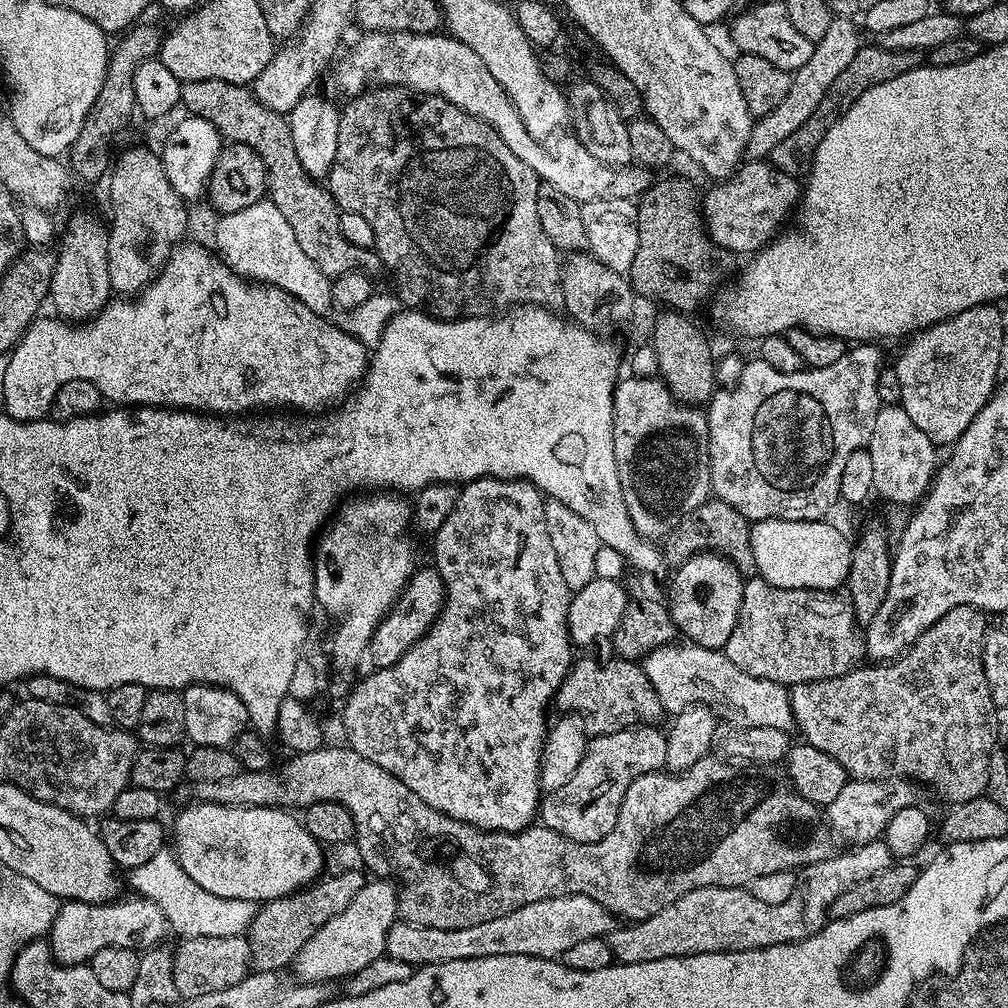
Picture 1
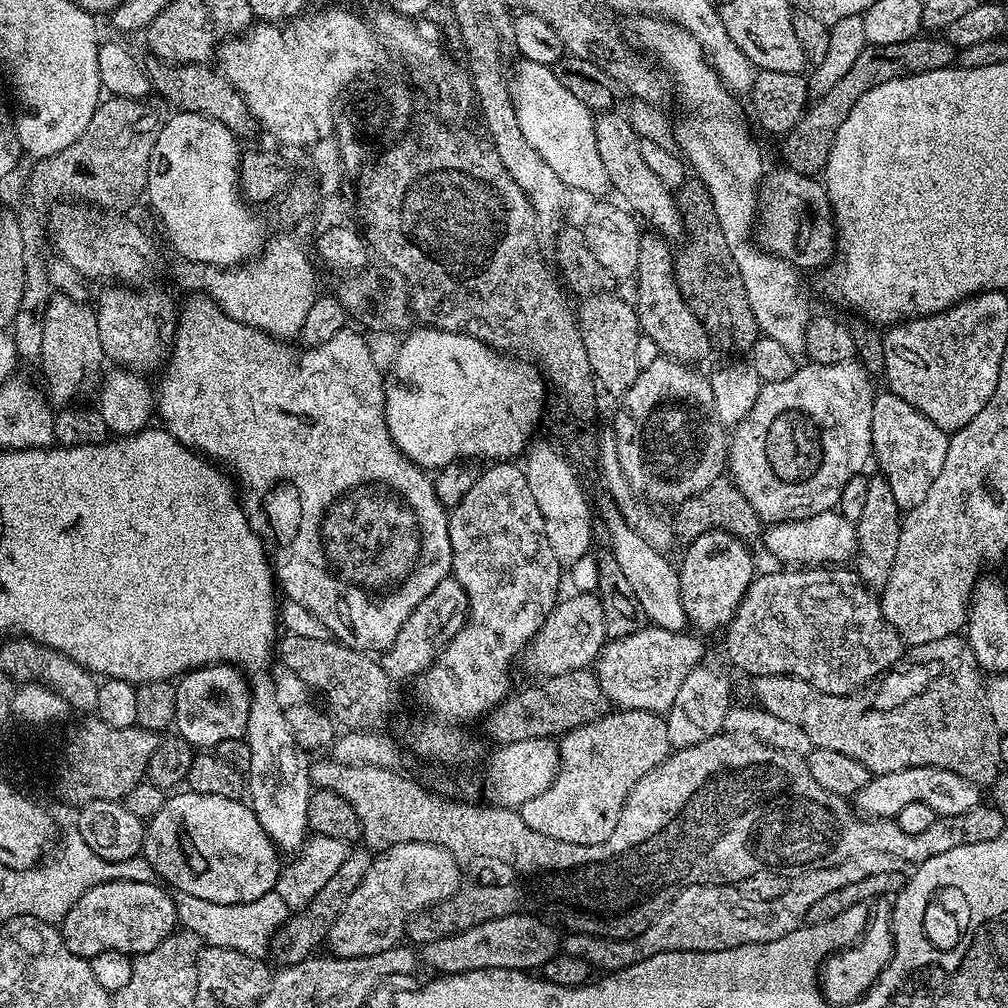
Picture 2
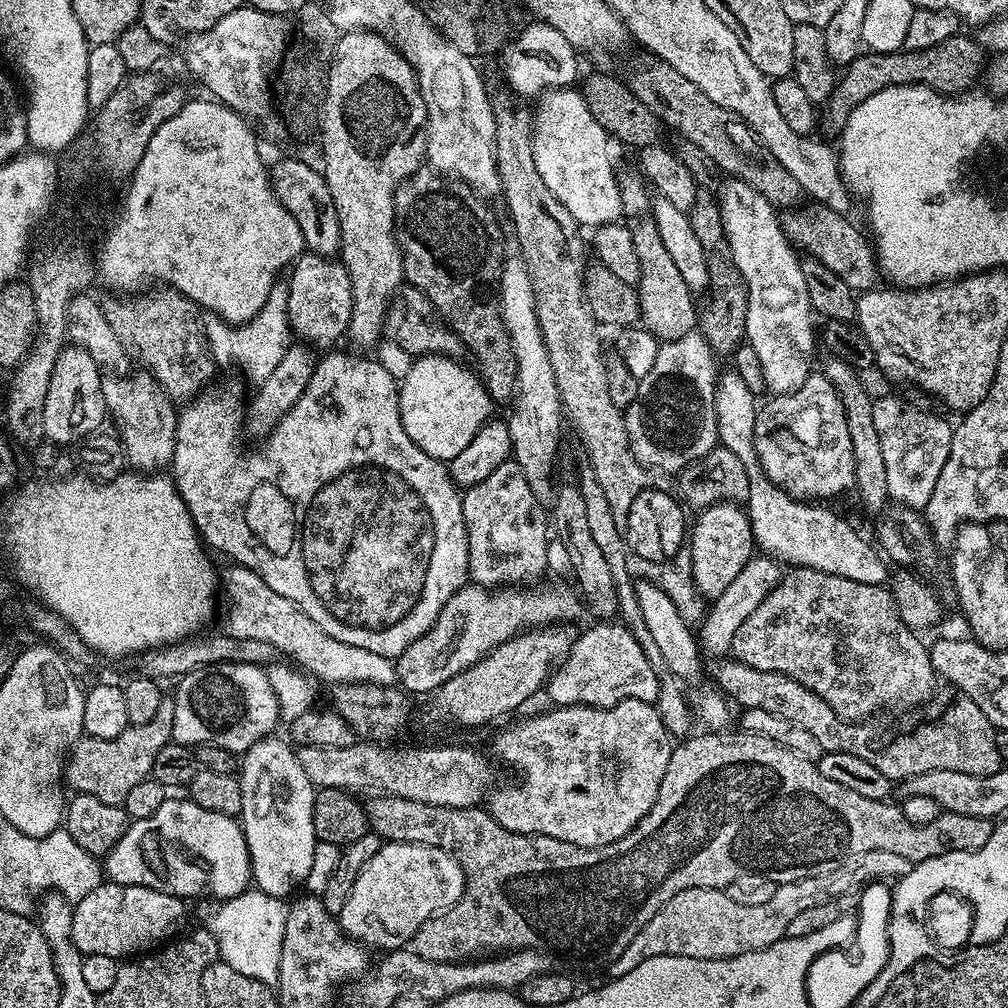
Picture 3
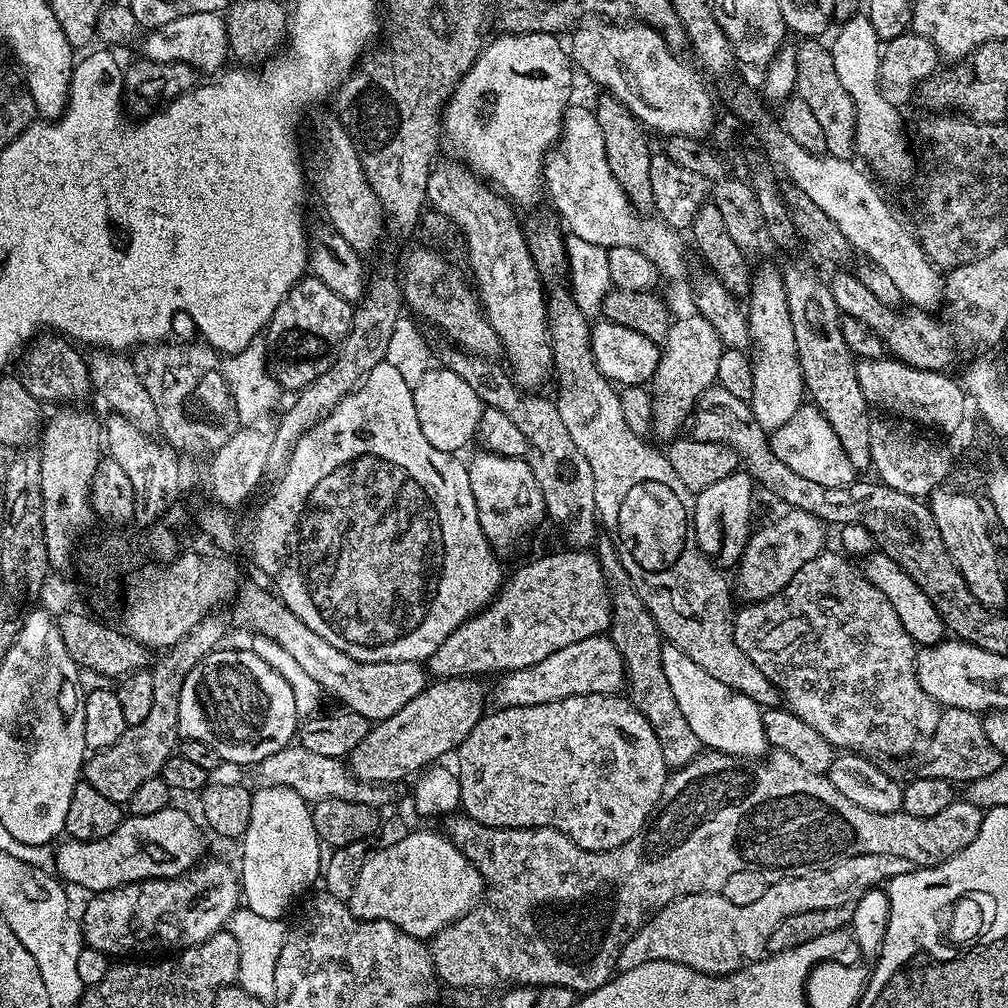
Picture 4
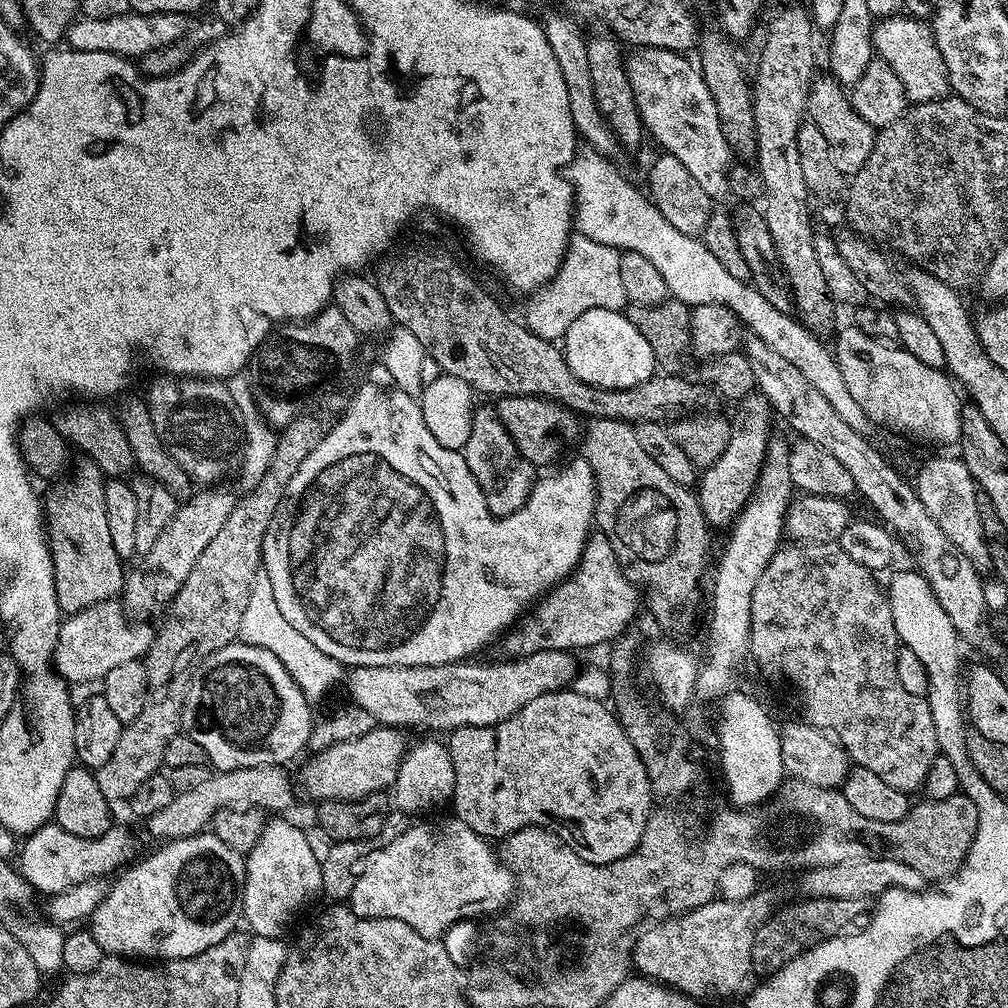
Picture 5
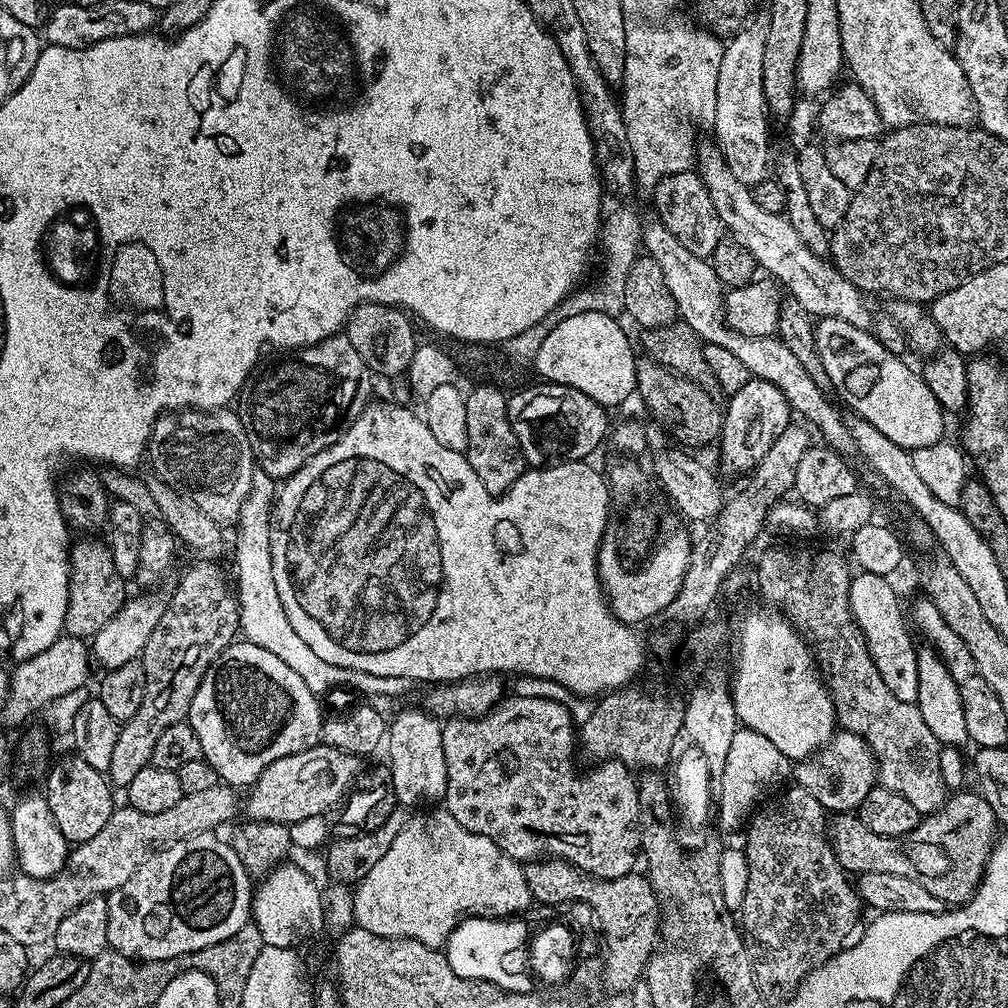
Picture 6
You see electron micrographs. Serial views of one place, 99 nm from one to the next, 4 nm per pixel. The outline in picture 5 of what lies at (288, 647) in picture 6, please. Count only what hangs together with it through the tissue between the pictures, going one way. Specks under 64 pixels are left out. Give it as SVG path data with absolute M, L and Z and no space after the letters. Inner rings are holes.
M260 570L257 571L252 589L250 590L250 602L246 602L246 610L242 614L242 626L240 627L239 643L258 646L262 650L270 650L282 666L294 678L297 686L304 691L304 697L310 702L317 702L336 683L343 681L346 676L345 669L334 658L322 654L310 638L305 638L303 634L298 634L290 622L286 622L286 617L282 615L282 610L278 610L278 601L274 598L274 586L270 586L270 578Z

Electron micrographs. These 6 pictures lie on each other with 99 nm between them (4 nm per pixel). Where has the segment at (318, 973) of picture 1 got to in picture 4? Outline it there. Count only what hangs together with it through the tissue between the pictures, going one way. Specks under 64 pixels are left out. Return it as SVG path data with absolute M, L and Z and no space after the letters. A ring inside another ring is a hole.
M412 830L406 838L402 838L402 842L394 842L394 846L389 848L380 846L377 849L362 866L362 874L358 874L354 894L346 901L348 909L359 920L385 920L398 926L406 934L430 938L459 916L465 916L481 899L485 886L479 870L462 854L462 850L458 850L458 846L452 844L443 831Z

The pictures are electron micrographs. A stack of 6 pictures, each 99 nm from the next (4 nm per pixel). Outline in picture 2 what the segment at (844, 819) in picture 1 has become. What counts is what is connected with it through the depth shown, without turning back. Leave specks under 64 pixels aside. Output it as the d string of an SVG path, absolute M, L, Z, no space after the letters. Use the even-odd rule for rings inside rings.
M910 766L899 768L893 772L882 772L873 775L858 790L854 797L855 811L861 816L877 820L891 820L910 802L926 802L930 810L937 816L950 814L966 814L966 810L974 810L982 802L981 785L962 778L962 774L954 774L949 768L935 768L934 766Z

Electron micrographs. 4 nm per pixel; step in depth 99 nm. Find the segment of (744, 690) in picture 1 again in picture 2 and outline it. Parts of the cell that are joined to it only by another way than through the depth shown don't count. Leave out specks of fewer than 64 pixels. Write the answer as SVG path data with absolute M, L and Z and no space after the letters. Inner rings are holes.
M645 626L626 638L609 639L594 661L603 699L608 699L620 710L637 708L657 714L667 713L686 674L690 674L690 670L705 659L703 646L688 635Z

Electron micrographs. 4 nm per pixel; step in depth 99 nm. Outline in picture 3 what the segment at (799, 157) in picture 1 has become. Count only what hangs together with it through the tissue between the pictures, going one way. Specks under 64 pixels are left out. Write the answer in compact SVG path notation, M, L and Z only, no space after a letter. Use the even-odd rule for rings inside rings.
M957 34L930 46L926 50L910 52L870 52L861 51L843 69L842 75L837 79L830 98L822 106L822 128L832 135L839 137L843 132L850 114L870 94L878 94L878 90L886 90L890 86L899 84L925 84L935 92L945 94L959 94L971 89L976 79L981 79L986 68L986 50L971 35Z

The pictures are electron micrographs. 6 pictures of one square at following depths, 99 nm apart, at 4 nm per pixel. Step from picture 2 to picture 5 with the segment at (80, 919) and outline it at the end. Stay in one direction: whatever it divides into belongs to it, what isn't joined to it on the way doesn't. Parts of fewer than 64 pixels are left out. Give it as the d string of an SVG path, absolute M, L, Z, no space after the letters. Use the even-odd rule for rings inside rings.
M211 834L169 840L163 846L165 848L150 853L145 860L137 859L131 866L125 867L122 872L124 877L111 881L112 888L110 884L92 911L90 930L105 954L139 958L144 962L181 960L202 954L202 950L210 950L210 946L218 946L222 938L237 931L244 910L245 857L230 850L226 842Z

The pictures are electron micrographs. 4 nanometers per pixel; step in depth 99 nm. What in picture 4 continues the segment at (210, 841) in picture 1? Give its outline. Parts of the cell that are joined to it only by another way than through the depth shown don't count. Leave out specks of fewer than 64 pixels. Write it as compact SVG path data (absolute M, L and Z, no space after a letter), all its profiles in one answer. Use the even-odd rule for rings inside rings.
M169 806L158 810L158 814L129 815L121 819L118 830L106 838L65 839L65 844L56 852L55 871L61 881L69 885L81 884L88 894L105 892L122 884L138 884L142 880L179 878L183 872L201 863L205 855L201 825L193 816L180 808Z

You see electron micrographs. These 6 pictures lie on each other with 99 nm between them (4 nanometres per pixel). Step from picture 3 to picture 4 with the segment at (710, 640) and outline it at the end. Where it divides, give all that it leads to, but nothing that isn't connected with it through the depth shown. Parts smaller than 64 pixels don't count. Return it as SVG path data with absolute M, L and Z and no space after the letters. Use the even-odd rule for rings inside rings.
M788 508L777 518L773 524L764 524L755 529L748 538L748 544L744 547L744 552L740 555L738 567L735 569L736 580L734 576L734 592L737 597L741 596L741 601L755 602L765 600L774 594L778 594L788 585L790 578L794 578L794 574L798 574L798 570L802 570L802 566L806 566L806 562L810 562L810 558L819 556L825 551L824 531L826 525L814 514L808 514L806 510L798 510L797 508Z

